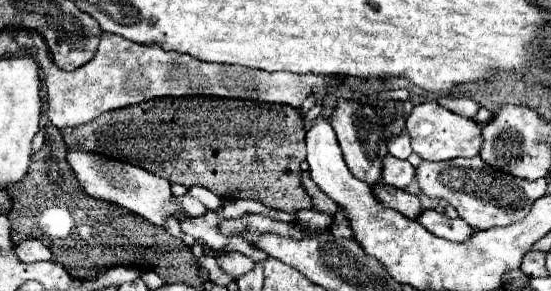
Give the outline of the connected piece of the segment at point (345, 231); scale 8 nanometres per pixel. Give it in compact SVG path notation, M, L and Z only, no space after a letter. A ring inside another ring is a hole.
M339 210L335 216L333 216L333 224L331 224L331 234L337 236L337 238L351 238L353 232L349 228L349 220L345 218L345 214Z

